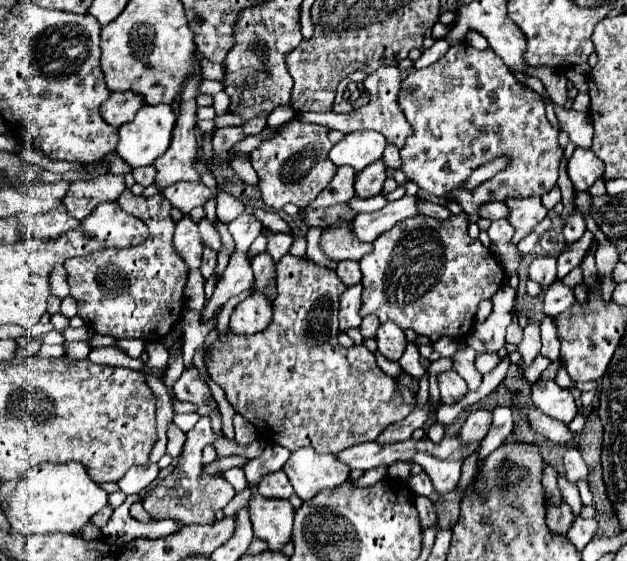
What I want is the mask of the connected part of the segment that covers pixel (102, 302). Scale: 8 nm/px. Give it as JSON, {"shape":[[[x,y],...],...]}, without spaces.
{"shape":[[[125,190],[117,198],[117,204],[149,226],[147,240],[133,248],[99,252],[97,256],[81,256],[65,262],[67,282],[71,296],[79,304],[79,316],[99,334],[155,342],[181,318],[183,288],[187,282],[185,264],[173,252],[173,220],[169,214],[173,206],[161,194],[145,198],[131,190]]]}

